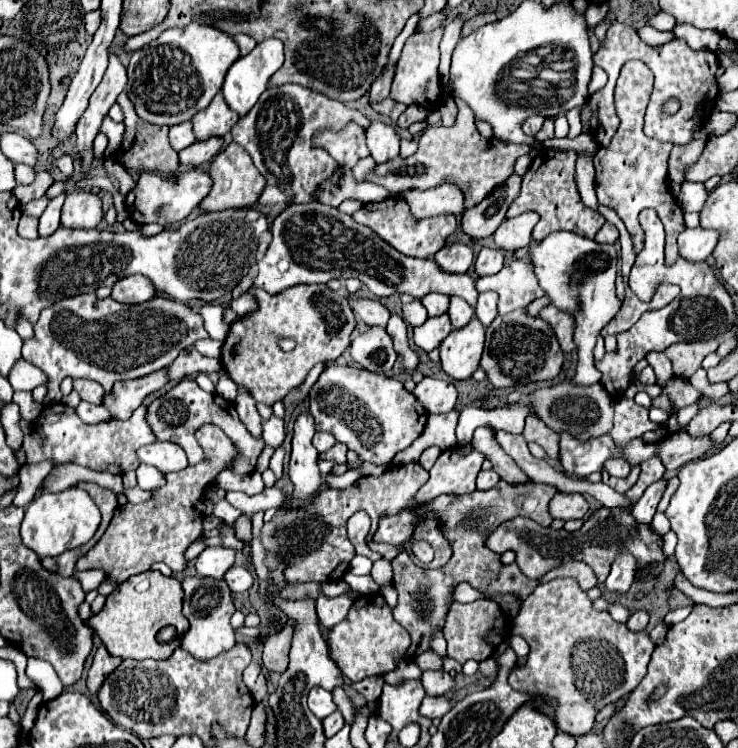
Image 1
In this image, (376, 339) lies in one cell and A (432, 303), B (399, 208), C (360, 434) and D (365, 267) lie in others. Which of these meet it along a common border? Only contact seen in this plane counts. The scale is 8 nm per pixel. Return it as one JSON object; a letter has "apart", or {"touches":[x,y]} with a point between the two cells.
{"A":"apart","B":"apart","C":{"touches":[371,371]},"D":"apart"}

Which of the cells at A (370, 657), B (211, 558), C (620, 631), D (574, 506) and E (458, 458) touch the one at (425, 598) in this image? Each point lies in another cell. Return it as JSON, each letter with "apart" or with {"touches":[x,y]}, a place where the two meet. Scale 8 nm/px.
{"A":{"touches":[405,629]},"B":"apart","C":{"touches":[530,593]},"D":{"touches":[549,504]},"E":{"touches":[451,494]}}

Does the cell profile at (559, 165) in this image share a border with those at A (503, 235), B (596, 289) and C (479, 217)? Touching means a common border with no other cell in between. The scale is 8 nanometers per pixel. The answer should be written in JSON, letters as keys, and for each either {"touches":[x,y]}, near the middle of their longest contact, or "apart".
{"A":{"touches":[535,224]},"B":{"touches":[564,230]},"C":{"touches":[515,198]}}

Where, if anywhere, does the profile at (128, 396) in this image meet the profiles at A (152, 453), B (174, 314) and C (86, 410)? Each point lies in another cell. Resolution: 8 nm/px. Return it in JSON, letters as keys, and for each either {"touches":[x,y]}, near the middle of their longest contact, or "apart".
{"A":"apart","B":{"touches":[135,378]},"C":{"touches":[108,410]}}

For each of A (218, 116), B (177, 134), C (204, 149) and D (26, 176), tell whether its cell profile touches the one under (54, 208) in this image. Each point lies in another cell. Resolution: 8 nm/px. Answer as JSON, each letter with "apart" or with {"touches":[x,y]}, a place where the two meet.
{"A":"apart","B":"apart","C":"apart","D":"apart"}

